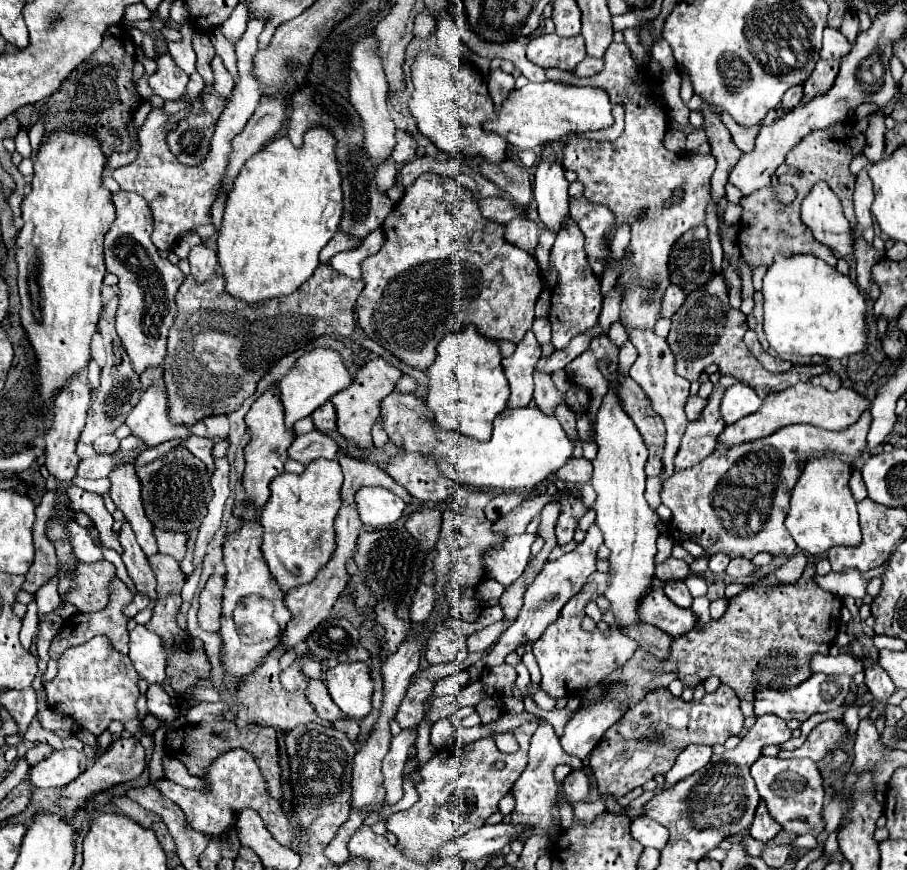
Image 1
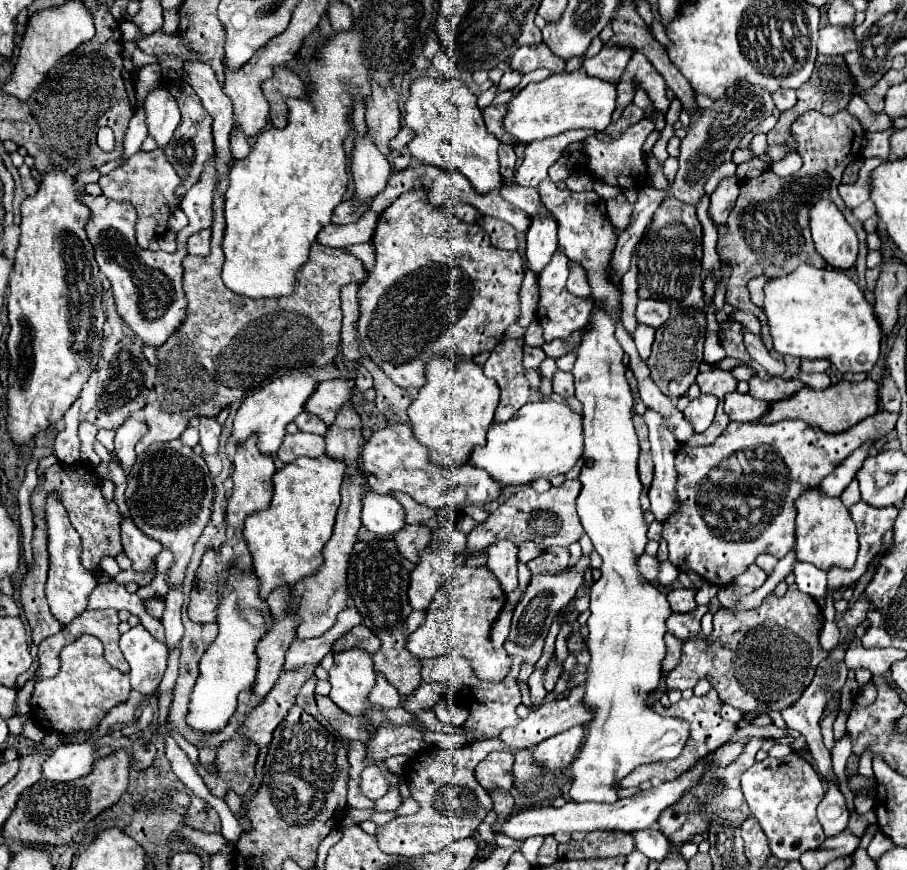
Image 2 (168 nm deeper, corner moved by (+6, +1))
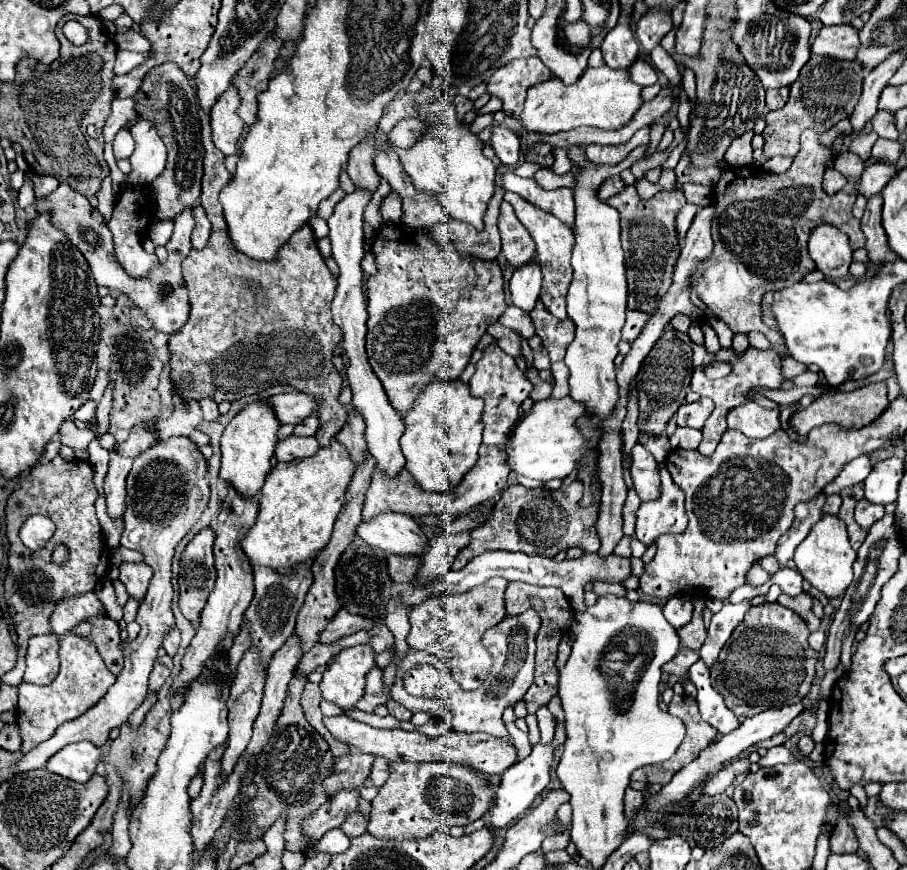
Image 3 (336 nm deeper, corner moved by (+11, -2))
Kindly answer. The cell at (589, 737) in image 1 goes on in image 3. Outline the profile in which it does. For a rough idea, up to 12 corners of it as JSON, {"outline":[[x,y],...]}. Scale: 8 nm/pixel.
{"outline":[[538,743],[502,773],[492,829],[524,815],[550,783],[554,747]]}

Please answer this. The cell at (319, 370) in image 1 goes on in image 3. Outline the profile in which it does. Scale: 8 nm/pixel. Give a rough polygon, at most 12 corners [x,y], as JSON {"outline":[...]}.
{"outline":[[264,401],[224,429],[220,479],[260,495],[280,423]]}

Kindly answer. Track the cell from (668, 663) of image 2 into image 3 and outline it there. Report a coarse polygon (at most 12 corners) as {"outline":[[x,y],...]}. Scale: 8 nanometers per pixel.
{"outline":[[682,647],[674,661],[662,667],[668,675],[684,677],[698,659],[696,651]]}

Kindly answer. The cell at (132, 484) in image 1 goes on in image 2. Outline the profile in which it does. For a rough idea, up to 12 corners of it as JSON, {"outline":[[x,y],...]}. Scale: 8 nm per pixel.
{"outline":[[131,518],[121,520],[121,542],[133,570],[151,568],[159,540],[143,534]]}

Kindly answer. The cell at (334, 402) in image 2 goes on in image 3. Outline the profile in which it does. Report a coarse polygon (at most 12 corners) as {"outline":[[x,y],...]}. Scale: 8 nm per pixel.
{"outline":[[300,391],[274,395],[280,425],[298,425],[316,413],[314,399]]}

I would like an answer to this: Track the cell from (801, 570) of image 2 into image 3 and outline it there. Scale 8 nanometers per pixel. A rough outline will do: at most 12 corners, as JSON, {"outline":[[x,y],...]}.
{"outline":[[792,569],[778,571],[772,581],[790,597],[802,589],[802,575]]}

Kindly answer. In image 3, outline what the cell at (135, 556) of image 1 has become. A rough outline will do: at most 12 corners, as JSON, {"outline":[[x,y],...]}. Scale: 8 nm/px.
{"outline":[[180,631],[166,635],[164,649],[170,657],[176,655],[180,645]]}

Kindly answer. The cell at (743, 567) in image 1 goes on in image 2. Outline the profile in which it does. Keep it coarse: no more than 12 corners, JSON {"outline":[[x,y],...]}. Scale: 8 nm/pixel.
{"outline":[[751,564],[733,582],[739,586],[759,588],[767,574]]}

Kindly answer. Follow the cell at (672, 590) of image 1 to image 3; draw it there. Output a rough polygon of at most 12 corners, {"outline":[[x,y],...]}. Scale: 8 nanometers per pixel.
{"outline":[[678,595],[666,601],[662,613],[672,627],[690,623],[694,605]]}

